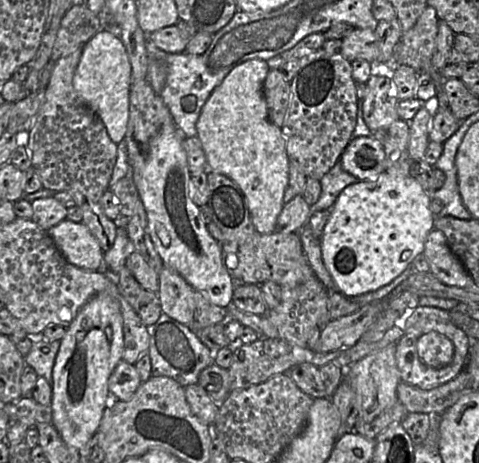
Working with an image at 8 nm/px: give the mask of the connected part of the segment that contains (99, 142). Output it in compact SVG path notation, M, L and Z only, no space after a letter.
M83 48L55 62L46 88L45 101L29 129L27 148L31 155L32 166L36 169L44 188L55 192L67 191L73 195L76 205L81 208L85 224L98 240L105 253L113 245L116 237L116 223L103 212L100 199L106 189L116 162L117 144L114 143L106 127L94 111L80 98L73 86L73 76L79 63Z

